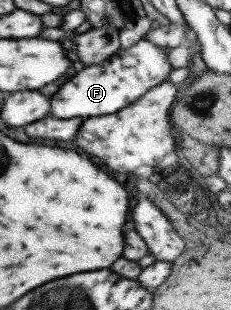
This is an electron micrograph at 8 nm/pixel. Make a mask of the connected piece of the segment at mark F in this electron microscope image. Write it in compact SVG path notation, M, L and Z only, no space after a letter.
M141 38L127 49L118 49L108 60L100 64L90 64L67 77L64 83L50 97L52 118L88 118L114 114L126 104L140 98L148 88L160 84L168 78L172 66L167 61L164 50Z

